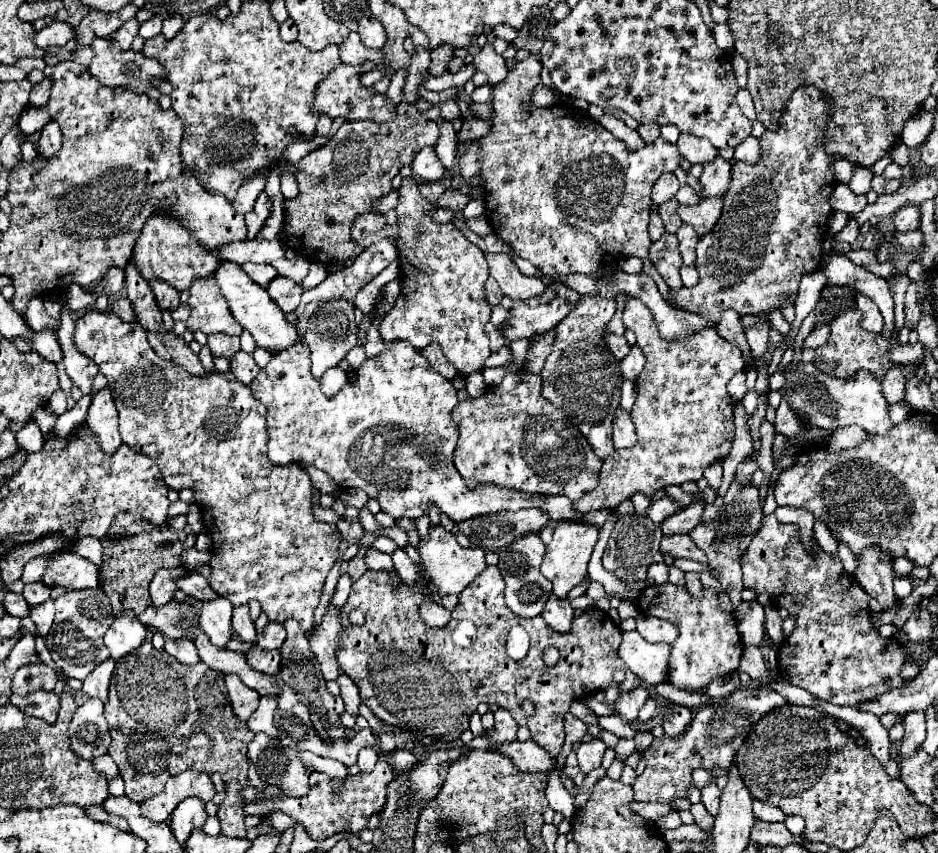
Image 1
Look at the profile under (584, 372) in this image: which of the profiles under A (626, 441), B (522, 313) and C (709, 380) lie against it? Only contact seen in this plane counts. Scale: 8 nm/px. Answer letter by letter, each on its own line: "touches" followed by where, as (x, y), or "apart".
A: touches (611, 429)
B: touches (569, 311)
C: touches (608, 454)

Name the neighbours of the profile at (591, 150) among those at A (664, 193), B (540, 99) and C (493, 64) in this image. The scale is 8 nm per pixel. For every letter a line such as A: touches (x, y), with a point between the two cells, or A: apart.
A: touches (656, 181)
B: touches (535, 103)
C: touches (502, 80)

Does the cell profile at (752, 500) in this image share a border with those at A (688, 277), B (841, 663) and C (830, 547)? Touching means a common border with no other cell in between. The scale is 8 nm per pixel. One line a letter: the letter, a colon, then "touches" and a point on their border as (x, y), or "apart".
A: apart
B: touches (746, 552)
C: apart

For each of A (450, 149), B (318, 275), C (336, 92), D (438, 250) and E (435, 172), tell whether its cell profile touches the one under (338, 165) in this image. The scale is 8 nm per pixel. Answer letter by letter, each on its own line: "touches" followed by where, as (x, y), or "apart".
A: touches (439, 133)
B: touches (319, 262)
C: touches (374, 120)
D: touches (354, 221)
E: touches (419, 151)

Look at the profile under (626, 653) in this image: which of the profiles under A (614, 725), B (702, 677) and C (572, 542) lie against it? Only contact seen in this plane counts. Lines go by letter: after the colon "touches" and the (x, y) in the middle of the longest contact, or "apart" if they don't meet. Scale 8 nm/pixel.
A: apart
B: touches (667, 663)
C: apart

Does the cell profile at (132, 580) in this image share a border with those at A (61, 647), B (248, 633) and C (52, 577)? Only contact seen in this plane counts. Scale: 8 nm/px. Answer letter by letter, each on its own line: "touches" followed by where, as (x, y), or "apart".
A: touches (110, 600)
B: apart
C: touches (98, 578)

